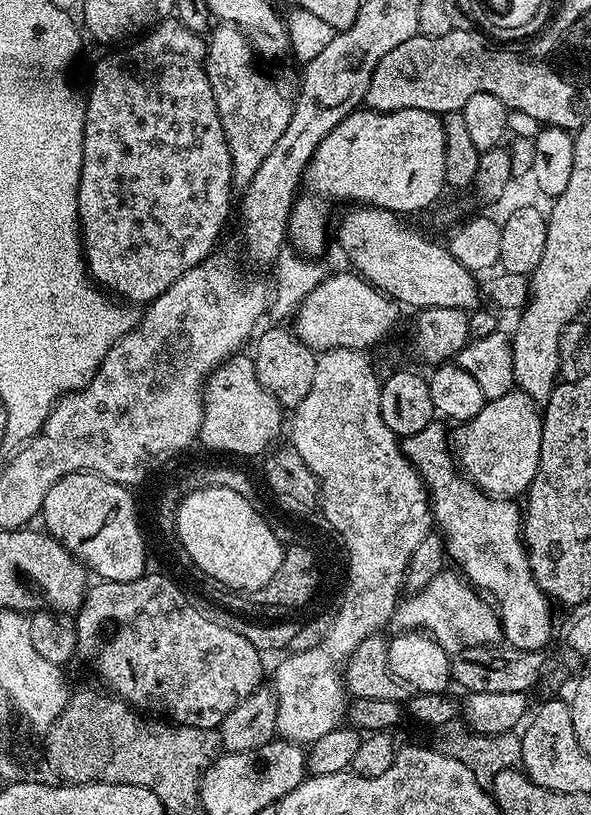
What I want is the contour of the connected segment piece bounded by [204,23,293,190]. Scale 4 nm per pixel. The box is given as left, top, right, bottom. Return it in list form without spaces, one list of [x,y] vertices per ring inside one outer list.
[[[225,23],[216,27],[211,29],[206,40],[208,57],[204,69],[214,90],[214,102],[218,102],[218,116],[222,118],[230,150],[232,183],[243,190],[254,174],[258,174],[258,166],[262,166],[266,154],[274,150],[274,142],[278,142],[286,126],[290,126],[293,101],[289,97],[287,100],[283,90],[255,64],[252,42],[239,28]]]

